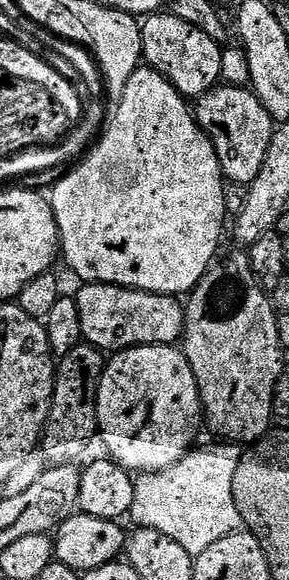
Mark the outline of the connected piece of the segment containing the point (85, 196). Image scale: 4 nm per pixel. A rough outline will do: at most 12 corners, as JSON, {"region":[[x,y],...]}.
{"region":[[135,74],[134,158],[49,191],[83,283],[186,296],[226,226],[222,161]]}

